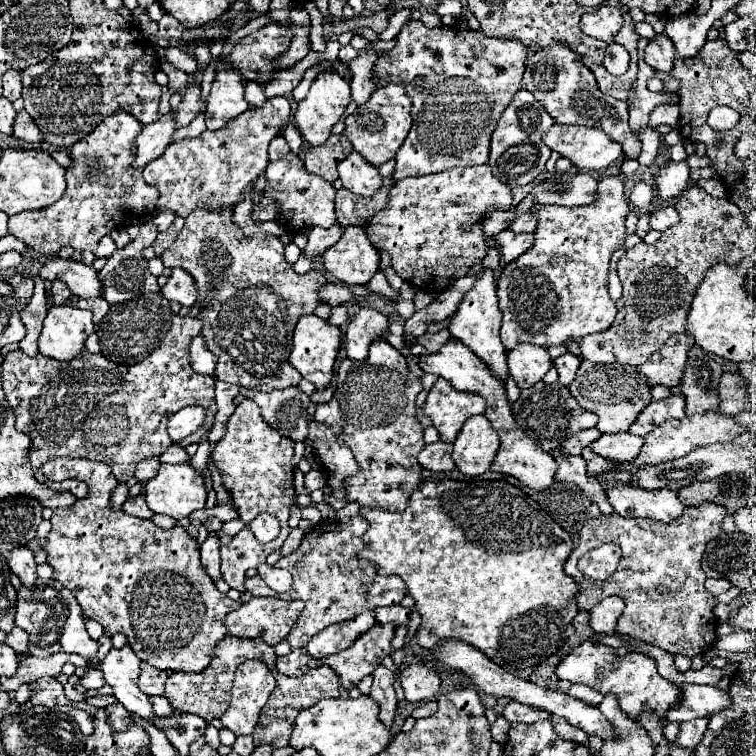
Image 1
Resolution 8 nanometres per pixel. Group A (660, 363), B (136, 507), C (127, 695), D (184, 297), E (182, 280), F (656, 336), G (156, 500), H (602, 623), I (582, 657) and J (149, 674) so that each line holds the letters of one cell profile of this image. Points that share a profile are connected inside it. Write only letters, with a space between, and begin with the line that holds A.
A
B
C
D E
F
G
H
I
J

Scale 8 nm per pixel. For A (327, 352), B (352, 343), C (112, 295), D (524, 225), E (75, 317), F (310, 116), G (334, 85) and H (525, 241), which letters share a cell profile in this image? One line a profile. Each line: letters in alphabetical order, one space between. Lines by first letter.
A
B
C
D
E
F G
H

